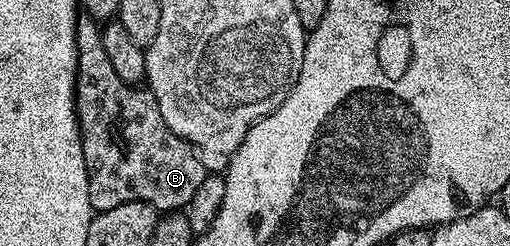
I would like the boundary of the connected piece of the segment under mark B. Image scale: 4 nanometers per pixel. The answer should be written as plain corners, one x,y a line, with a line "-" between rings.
81,17
77,20
77,58
79,60
77,65
77,124
81,129
83,155
89,170
89,196
93,210
94,212
106,211
107,209
115,209
115,205
123,205
127,201
143,201
151,204
161,213
180,212
182,209
188,208
189,202
192,201
200,185
203,184
207,174
203,161
197,155
195,147
191,146
183,137
171,133
171,129
167,129
167,121
163,121
163,113
159,113
159,105
153,94
144,86
123,81
123,77
119,77
119,73
115,73
111,61
107,61
107,49
103,49
101,30
102,28
88,17

